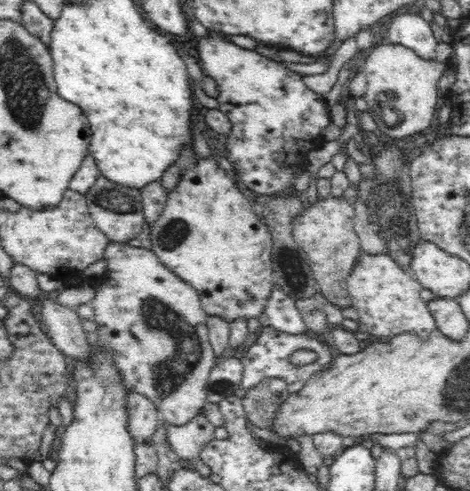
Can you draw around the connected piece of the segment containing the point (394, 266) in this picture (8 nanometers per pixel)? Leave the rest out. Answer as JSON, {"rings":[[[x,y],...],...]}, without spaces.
{"rings":[[[362,251],[347,278],[347,289],[353,300],[352,306],[360,315],[359,324],[376,338],[413,332],[421,340],[428,340],[430,333],[437,328],[427,303],[420,297],[420,283],[409,269],[404,269],[386,254],[368,255]]]}

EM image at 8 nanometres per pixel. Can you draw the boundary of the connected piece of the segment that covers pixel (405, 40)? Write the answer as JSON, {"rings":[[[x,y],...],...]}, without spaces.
{"rings":[[[418,13],[398,14],[388,24],[387,40],[392,44],[402,44],[413,50],[426,60],[435,60],[436,48],[439,43],[430,23],[422,19]]]}

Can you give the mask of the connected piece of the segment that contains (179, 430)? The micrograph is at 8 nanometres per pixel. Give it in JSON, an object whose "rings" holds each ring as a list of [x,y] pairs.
{"rings":[[[200,414],[180,426],[164,423],[167,426],[169,446],[172,446],[172,451],[183,460],[199,458],[206,444],[214,439],[215,427],[205,415]]]}

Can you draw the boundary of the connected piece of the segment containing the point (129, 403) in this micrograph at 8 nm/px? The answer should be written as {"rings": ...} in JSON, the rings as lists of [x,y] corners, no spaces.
{"rings":[[[130,391],[125,402],[127,428],[136,445],[151,442],[160,422],[156,405],[143,394]]]}

